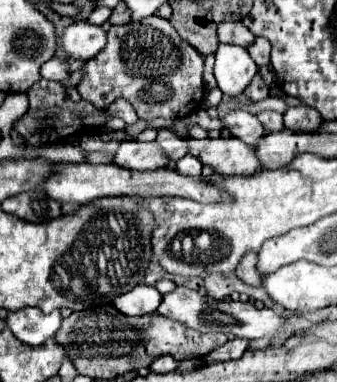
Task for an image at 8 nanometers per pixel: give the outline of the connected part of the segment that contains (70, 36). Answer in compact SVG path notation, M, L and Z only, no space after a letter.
M77 21L63 33L63 49L69 57L75 59L95 57L105 47L105 43L107 33L99 25L91 25L89 21Z

